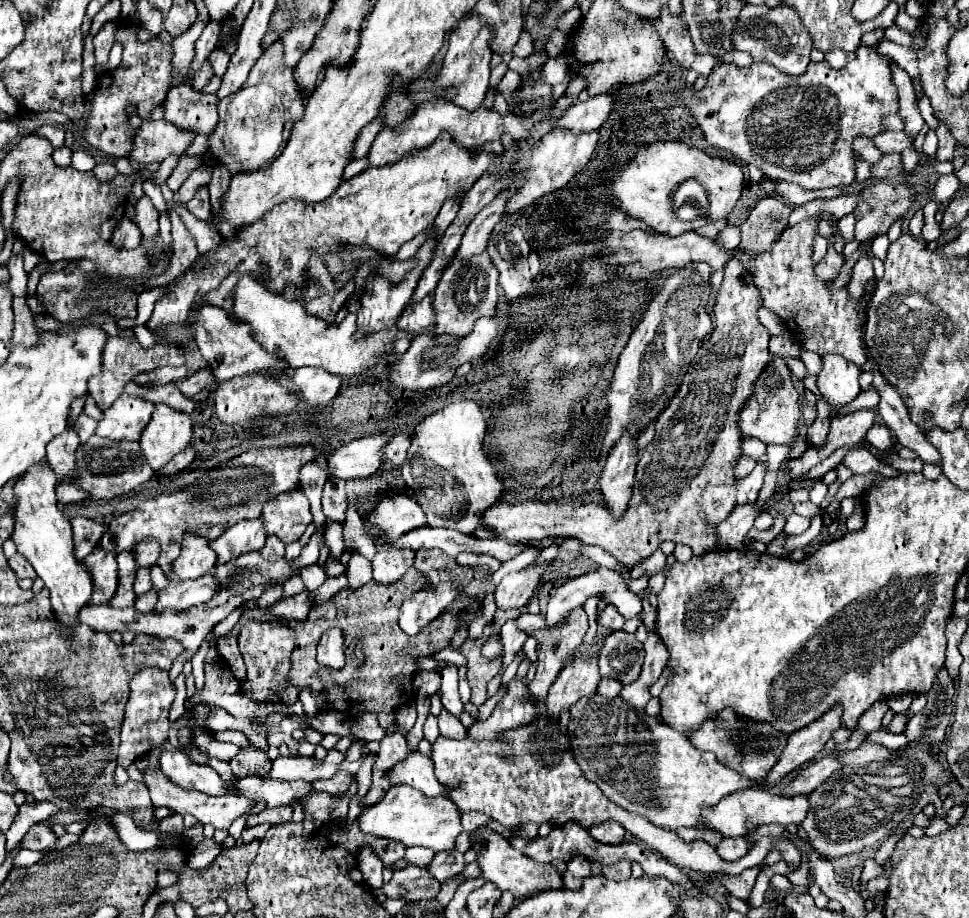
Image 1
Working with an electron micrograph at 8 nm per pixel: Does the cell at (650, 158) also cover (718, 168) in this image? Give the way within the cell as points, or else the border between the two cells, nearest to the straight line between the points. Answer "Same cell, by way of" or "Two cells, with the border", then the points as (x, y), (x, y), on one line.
Same cell, by way of (684, 161)

